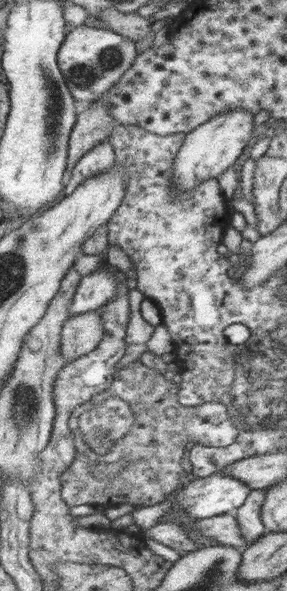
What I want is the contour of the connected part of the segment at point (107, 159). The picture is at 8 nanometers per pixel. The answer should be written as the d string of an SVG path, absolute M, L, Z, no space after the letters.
M110 140L91 150L72 171L72 177L65 184L64 195L71 195L89 178L107 174L115 166L117 155Z

